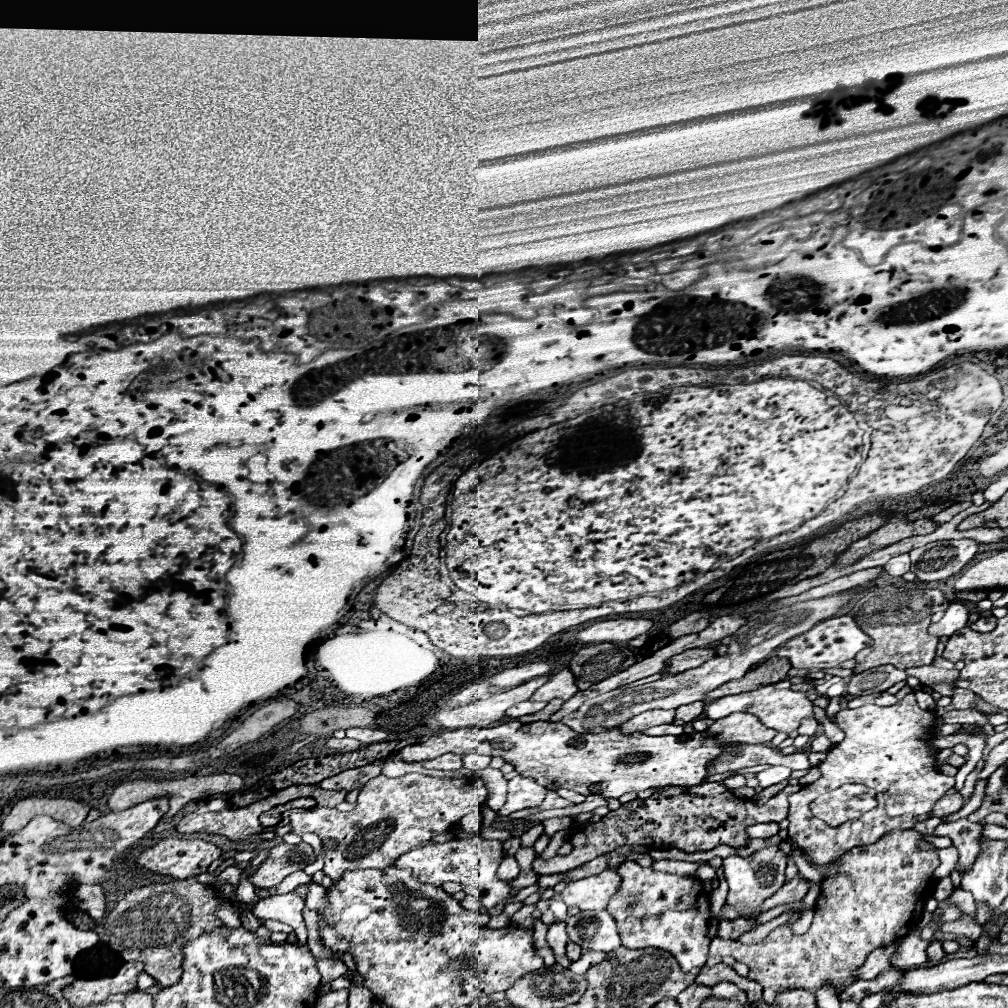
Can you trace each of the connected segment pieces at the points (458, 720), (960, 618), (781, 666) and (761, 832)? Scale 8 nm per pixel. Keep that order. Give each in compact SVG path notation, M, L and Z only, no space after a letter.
M550 674L546 676L538 676L538 678L532 678L516 688L510 688L510 690L504 690L504 692L498 692L498 694L490 694L486 698L480 698L472 704L466 704L466 706L458 706L458 708L452 708L452 710L440 710L436 712L436 720L442 724L472 724L472 726L486 726L486 724L478 724L478 722L498 722L504 712L512 706L512 704L518 704L518 702L524 702L524 700L530 700L530 696L540 688L544 686L546 682L550 680Z
M950 602L944 618L930 626L930 634L952 636L954 632L958 632L960 628L964 628L968 624L968 614L970 614L970 610L964 602Z
M772 656L772 658L768 658L764 664L760 664L758 668L750 670L744 678L732 680L732 682L728 682L728 684L724 684L724 686L712 690L712 692L708 694L708 698L706 698L706 702L718 700L718 698L728 696L728 694L750 692L750 690L756 690L756 688L766 686L766 684L776 684L776 682L780 682L780 680L786 678L788 670L790 670L788 660L778 658L778 656Z
M768 822L768 824L754 824L748 828L748 834L750 838L770 838L770 836L776 836L780 830L780 826L776 822Z

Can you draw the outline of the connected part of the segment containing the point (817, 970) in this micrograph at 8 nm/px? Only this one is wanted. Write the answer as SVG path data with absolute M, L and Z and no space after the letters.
M894 830L884 834L880 840L868 846L858 846L846 852L840 860L840 872L834 876L826 876L822 882L822 894L814 906L814 922L804 936L794 936L790 926L784 924L768 934L768 938L760 944L742 944L738 940L714 938L710 944L710 956L734 956L738 962L750 968L748 978L760 982L764 988L764 1002L774 1004L776 996L784 990L810 990L816 992L828 980L838 990L848 986L852 980L852 972L858 970L866 956L880 948L902 940L908 932L916 928L916 920L922 916L922 906L926 902L926 886L932 884L934 870L940 866L936 852L918 850L916 842L922 836L916 830Z

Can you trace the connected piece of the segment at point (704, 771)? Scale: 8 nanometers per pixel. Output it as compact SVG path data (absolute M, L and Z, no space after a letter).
M510 720L510 722L500 722L496 726L488 728L458 728L458 730L444 730L438 736L428 738L426 742L406 746L400 752L392 754L392 758L402 758L406 762L424 762L438 758L446 752L464 756L468 752L478 752L478 754L488 754L488 756L500 756L506 762L510 762L520 776L530 776L538 784L546 786L548 790L558 790L558 788L570 788L576 790L584 796L588 792L608 796L608 798L620 798L626 792L642 792L642 790L662 790L668 786L680 786L680 788L692 788L698 786L706 780L708 776L708 766L716 760L716 756L722 754L722 746L726 742L720 742L716 736L710 736L708 732L694 732L694 734L682 734L682 736L648 736L642 732L632 732L624 734L620 728L610 728L600 734L578 734L566 724L560 722L532 722L532 724L522 724L520 720Z

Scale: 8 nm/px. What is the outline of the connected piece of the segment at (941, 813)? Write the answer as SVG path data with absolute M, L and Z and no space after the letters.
M952 794L952 796L942 796L934 808L932 808L932 816L938 816L938 818L944 818L948 814L954 814L958 812L960 808L964 806L964 798L960 794Z

